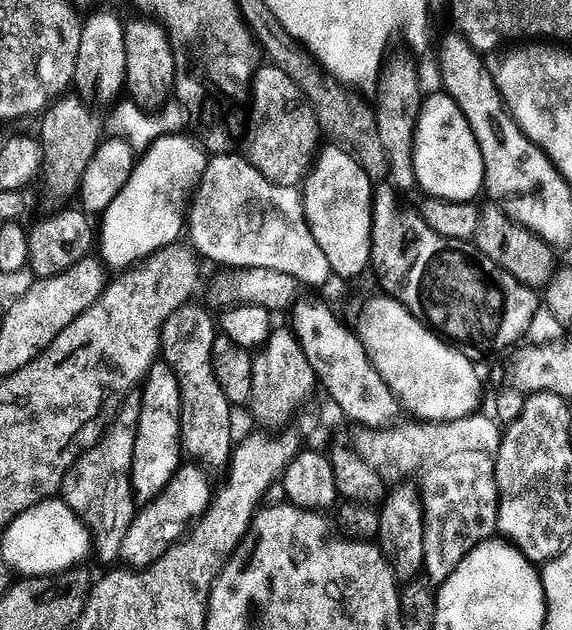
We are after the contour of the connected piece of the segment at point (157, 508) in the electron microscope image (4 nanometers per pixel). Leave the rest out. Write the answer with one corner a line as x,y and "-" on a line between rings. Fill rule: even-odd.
182,463
168,487
154,501
148,503
137,515
125,536
120,561
135,570
148,569
176,543
182,541
189,527
200,520
213,501
213,489
202,465

